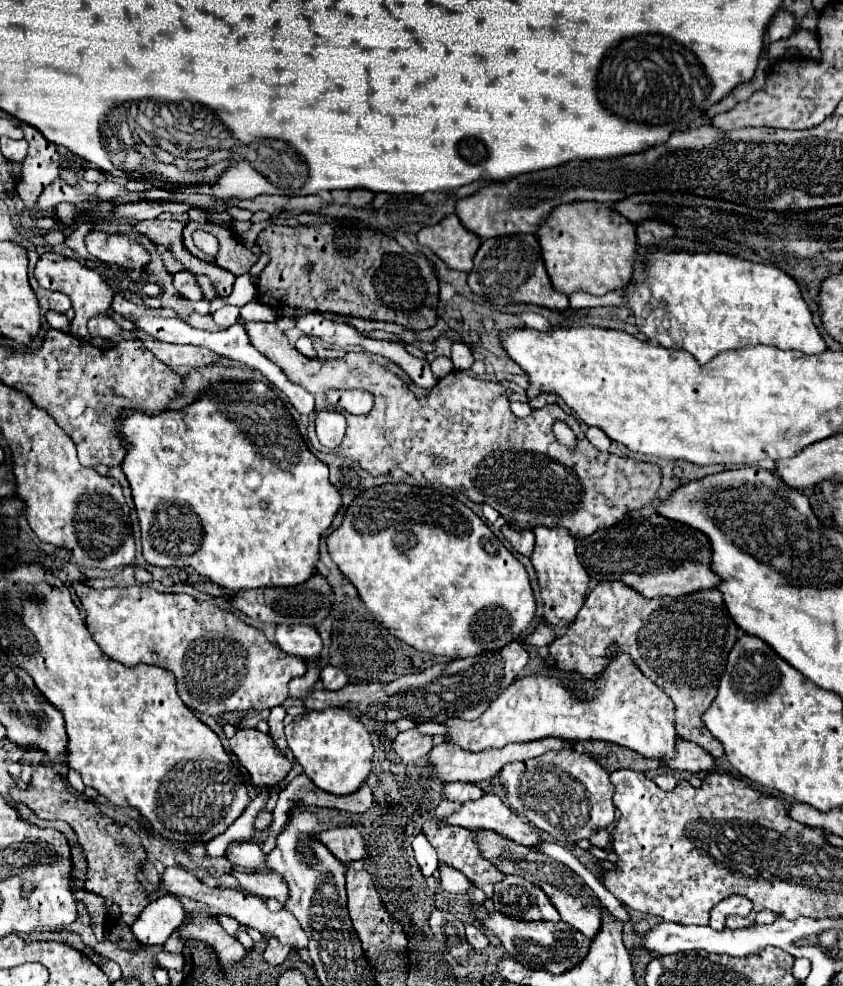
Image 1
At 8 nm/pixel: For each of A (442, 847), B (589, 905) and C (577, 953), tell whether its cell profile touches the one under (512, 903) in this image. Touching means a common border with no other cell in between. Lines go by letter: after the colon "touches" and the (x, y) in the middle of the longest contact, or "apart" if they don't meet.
A: touches (493, 886)
B: touches (541, 890)
C: touches (525, 920)

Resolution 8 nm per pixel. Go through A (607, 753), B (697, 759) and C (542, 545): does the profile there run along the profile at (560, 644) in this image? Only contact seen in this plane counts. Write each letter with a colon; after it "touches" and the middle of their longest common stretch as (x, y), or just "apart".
A: apart
B: touches (698, 745)
C: touches (580, 608)

